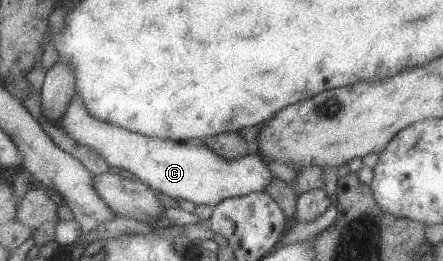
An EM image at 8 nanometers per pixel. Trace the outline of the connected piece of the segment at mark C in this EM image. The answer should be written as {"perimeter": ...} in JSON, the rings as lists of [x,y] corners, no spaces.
{"perimeter":[[[77,93],[72,95],[68,110],[57,126],[65,130],[73,141],[100,155],[109,166],[129,171],[154,192],[159,191],[175,201],[185,200],[195,205],[212,207],[227,198],[265,192],[270,181],[275,178],[267,168],[267,160],[254,149],[243,157],[228,160],[218,157],[200,140],[176,142],[141,135],[92,116]]]}

